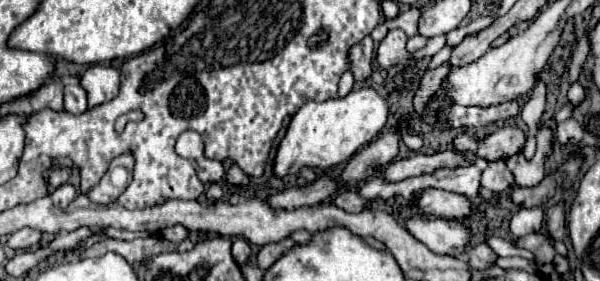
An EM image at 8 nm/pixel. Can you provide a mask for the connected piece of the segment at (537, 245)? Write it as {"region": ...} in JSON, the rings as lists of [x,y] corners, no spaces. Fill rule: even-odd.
{"region":[[[531,233],[531,235],[525,235],[525,237],[521,237],[517,241],[517,245],[523,247],[523,249],[529,249],[531,253],[535,253],[537,265],[551,261],[553,255],[555,255],[553,243],[551,243],[551,239],[549,239],[547,233]]]}

